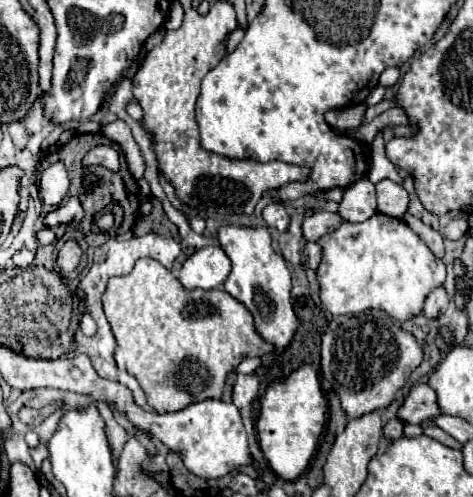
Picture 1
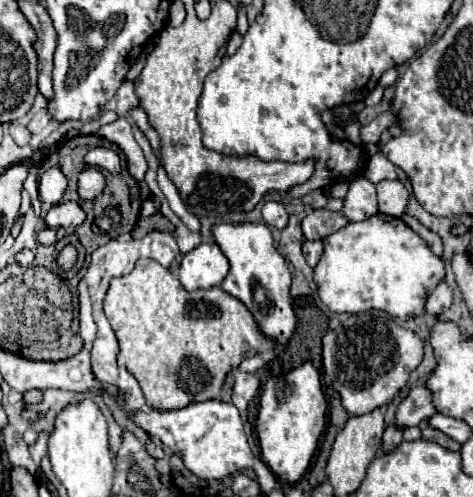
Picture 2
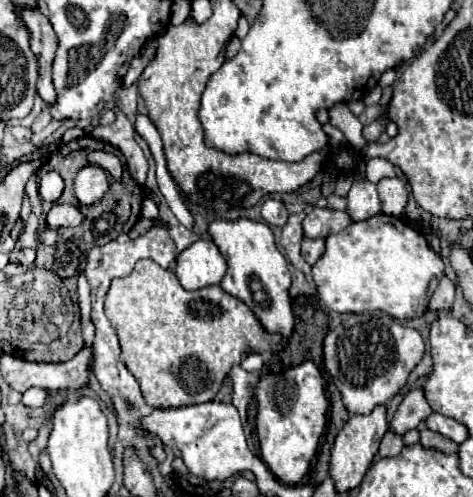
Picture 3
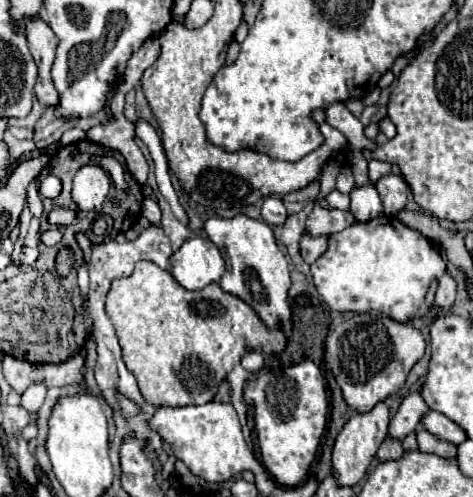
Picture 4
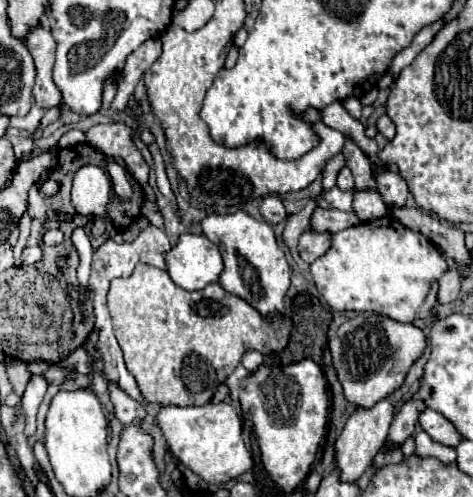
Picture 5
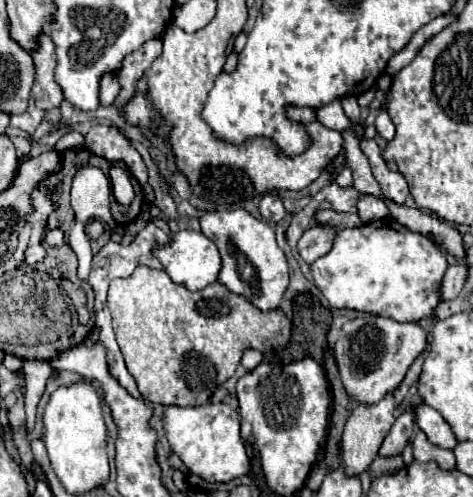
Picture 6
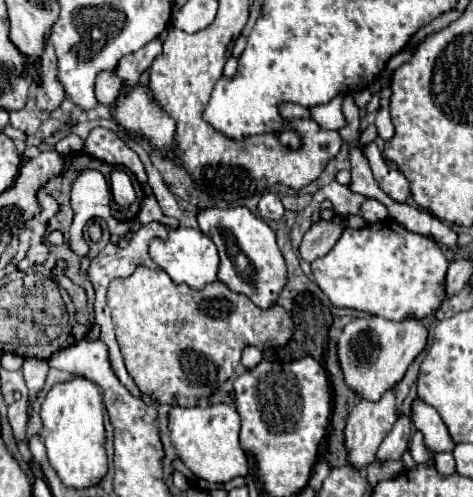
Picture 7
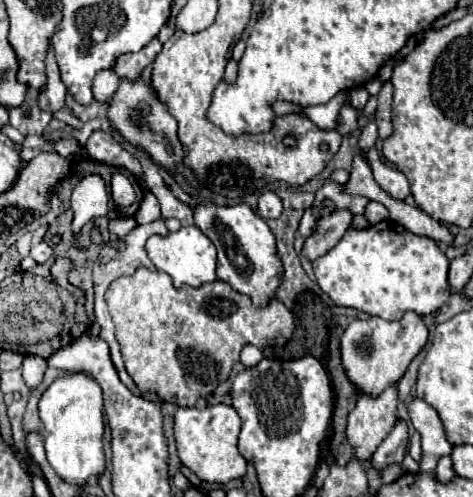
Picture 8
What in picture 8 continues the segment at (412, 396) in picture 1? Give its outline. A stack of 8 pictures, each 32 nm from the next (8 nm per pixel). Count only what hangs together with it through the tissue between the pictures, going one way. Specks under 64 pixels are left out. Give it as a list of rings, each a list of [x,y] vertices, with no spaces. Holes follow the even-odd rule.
[[[398,420],[392,432],[384,438],[384,442],[374,452],[372,466],[382,470],[392,462],[402,462],[406,446],[408,446],[408,424],[404,420]]]

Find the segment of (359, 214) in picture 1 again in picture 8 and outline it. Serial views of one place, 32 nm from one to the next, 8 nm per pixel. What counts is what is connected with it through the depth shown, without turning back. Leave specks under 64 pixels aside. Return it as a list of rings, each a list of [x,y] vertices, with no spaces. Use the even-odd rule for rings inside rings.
[[[370,200],[370,202],[366,204],[366,208],[364,208],[364,216],[366,216],[366,220],[368,220],[370,224],[378,224],[378,222],[382,222],[382,220],[388,218],[388,210],[386,210],[380,202]]]

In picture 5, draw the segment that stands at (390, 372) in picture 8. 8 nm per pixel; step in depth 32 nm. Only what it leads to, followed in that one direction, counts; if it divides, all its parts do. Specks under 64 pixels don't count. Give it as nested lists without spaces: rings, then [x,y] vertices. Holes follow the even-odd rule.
[[[364,312],[346,320],[334,338],[328,338],[332,354],[332,366],[344,388],[344,396],[358,408],[372,408],[376,402],[398,390],[410,370],[410,366],[424,354],[426,336],[414,324],[400,324],[392,318],[376,318],[376,326],[388,350],[380,350],[380,338],[374,338],[374,314]]]

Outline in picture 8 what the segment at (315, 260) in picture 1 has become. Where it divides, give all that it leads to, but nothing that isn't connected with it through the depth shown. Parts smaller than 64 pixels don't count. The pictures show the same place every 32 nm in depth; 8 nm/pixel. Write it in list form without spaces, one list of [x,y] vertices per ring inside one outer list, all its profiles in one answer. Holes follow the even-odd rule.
[[[334,210],[332,216],[320,218],[316,222],[314,232],[304,242],[302,254],[310,262],[324,256],[330,248],[334,248],[338,244],[342,234],[350,228],[350,220],[352,220],[352,214],[348,210]]]

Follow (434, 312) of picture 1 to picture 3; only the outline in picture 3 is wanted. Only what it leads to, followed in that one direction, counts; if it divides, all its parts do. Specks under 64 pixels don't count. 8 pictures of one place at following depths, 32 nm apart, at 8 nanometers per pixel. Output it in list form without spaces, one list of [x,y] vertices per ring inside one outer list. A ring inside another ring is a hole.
[[[444,276],[438,284],[438,288],[434,290],[432,298],[430,298],[430,304],[428,304],[428,310],[434,310],[434,312],[446,312],[450,310],[454,302],[454,284]]]

